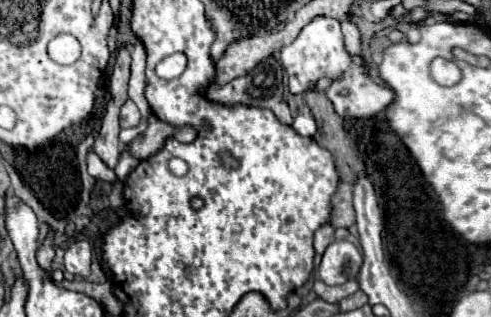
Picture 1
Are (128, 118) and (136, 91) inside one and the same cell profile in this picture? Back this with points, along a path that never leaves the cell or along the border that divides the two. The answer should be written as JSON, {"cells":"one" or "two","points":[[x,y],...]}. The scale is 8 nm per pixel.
{"cells":"two","points":[[128,100],[133,100],[137,104],[137,107],[141,112],[142,118]]}

